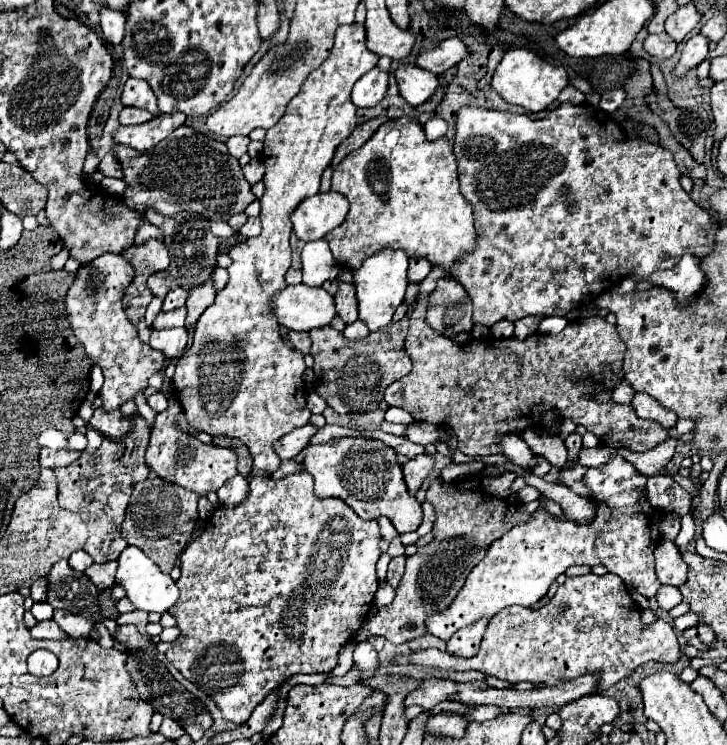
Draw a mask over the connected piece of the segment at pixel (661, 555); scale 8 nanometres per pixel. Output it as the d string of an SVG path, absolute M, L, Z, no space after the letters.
M659 541L655 549L655 563L657 563L657 577L663 585L681 587L687 581L687 565L681 559L679 547L673 541Z

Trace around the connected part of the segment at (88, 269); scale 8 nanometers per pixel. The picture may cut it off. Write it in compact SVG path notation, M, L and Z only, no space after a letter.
M103 253L95 261L81 265L75 281L65 297L65 311L73 335L81 341L87 357L101 367L105 383L99 391L105 411L115 411L127 401L135 401L137 393L147 389L149 377L161 371L165 355L151 349L137 337L135 327L127 319L121 299L133 279L131 265L115 253Z

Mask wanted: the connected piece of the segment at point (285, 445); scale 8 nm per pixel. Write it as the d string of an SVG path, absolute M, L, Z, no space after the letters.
M311 423L299 427L299 429L293 429L287 437L283 437L275 443L275 451L279 451L281 459L293 459L301 453L301 449L305 445L309 445L309 441L315 433L317 433L317 427L313 427Z

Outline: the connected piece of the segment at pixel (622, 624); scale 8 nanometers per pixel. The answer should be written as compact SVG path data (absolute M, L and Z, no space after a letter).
M593 573L583 575L583 577L567 577L563 585L559 585L555 597L549 599L547 605L539 609L531 607L507 607L499 611L495 617L489 621L489 629L485 631L485 637L481 641L481 649L475 657L455 657L447 655L445 651L439 649L423 649L411 653L411 657L395 657L395 663L417 663L425 667L437 667L437 669L453 669L453 671L481 671L485 675L493 675L497 679L509 681L509 683L519 683L527 681L535 689L551 689L561 683L573 681L577 677L583 677L587 673L597 673L597 693L607 691L621 679L629 677L633 669L647 661L661 661L661 663L673 663L681 655L679 643L675 629L663 621L657 619L651 625L643 625L641 621L641 609L627 591L625 583L617 575L603 575L597 577Z

